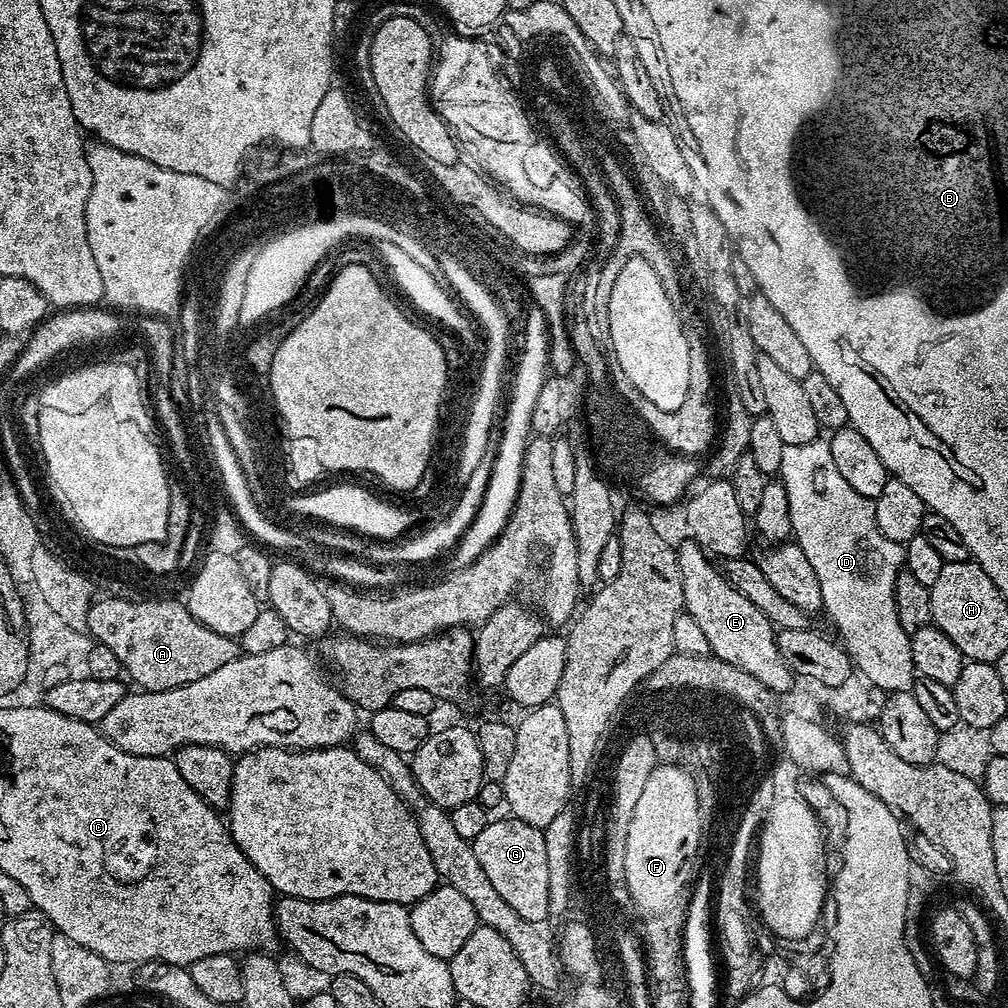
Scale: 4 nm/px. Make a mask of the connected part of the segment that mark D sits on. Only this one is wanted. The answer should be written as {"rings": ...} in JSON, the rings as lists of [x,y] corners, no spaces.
{"rings":[[[817,438],[806,442],[802,446],[794,446],[793,444],[784,445],[778,476],[779,479],[784,481],[784,485],[786,486],[786,498],[790,498],[790,522],[792,523],[794,543],[800,547],[802,554],[806,554],[806,559],[810,562],[810,566],[814,566],[814,574],[818,574],[818,586],[822,586],[823,611],[825,613],[828,612],[829,618],[836,623],[836,628],[840,631],[841,636],[839,636],[839,639],[842,641],[844,647],[848,649],[848,655],[852,658],[855,670],[866,674],[871,679],[874,689],[882,690],[884,694],[909,691],[912,687],[912,681],[918,675],[912,661],[912,655],[910,654],[910,642],[912,638],[910,633],[902,626],[902,622],[898,622],[898,614],[894,606],[894,582],[898,573],[904,568],[904,545],[890,542],[890,538],[886,538],[882,534],[882,530],[878,530],[875,503],[866,499],[862,494],[858,494],[858,490],[852,489],[846,483],[846,478],[842,478],[842,473],[838,471],[838,466],[834,466],[834,454],[830,454],[830,446],[827,439]]]}

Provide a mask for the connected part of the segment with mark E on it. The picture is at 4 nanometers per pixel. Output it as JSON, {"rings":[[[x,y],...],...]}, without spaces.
{"rings":[[[688,538],[676,548],[676,557],[678,558],[678,570],[682,578],[682,594],[684,595],[683,611],[689,612],[698,622],[699,628],[706,634],[708,651],[711,655],[717,656],[724,662],[732,663],[734,667],[741,668],[747,674],[754,674],[762,686],[766,686],[773,694],[783,694],[792,684],[794,673],[788,667],[788,663],[782,658],[782,654],[776,645],[777,629],[772,627],[766,614],[746,598],[727,578],[724,577],[723,571],[716,568],[707,552],[696,543],[695,540]]]}

